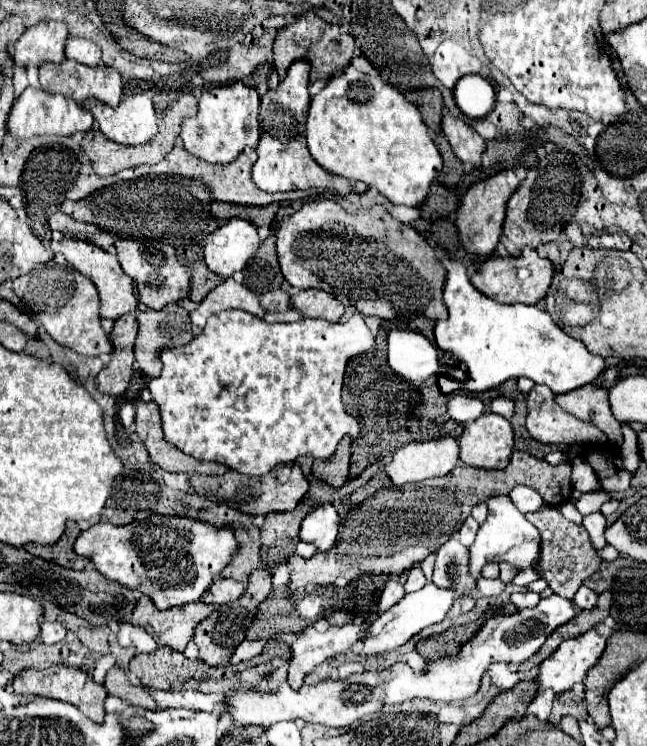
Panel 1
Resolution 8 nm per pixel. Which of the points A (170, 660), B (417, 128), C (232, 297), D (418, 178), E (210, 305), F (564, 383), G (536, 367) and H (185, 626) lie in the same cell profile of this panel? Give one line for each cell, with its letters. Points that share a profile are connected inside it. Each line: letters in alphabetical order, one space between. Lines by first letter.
A
B D
C E
F G
H

